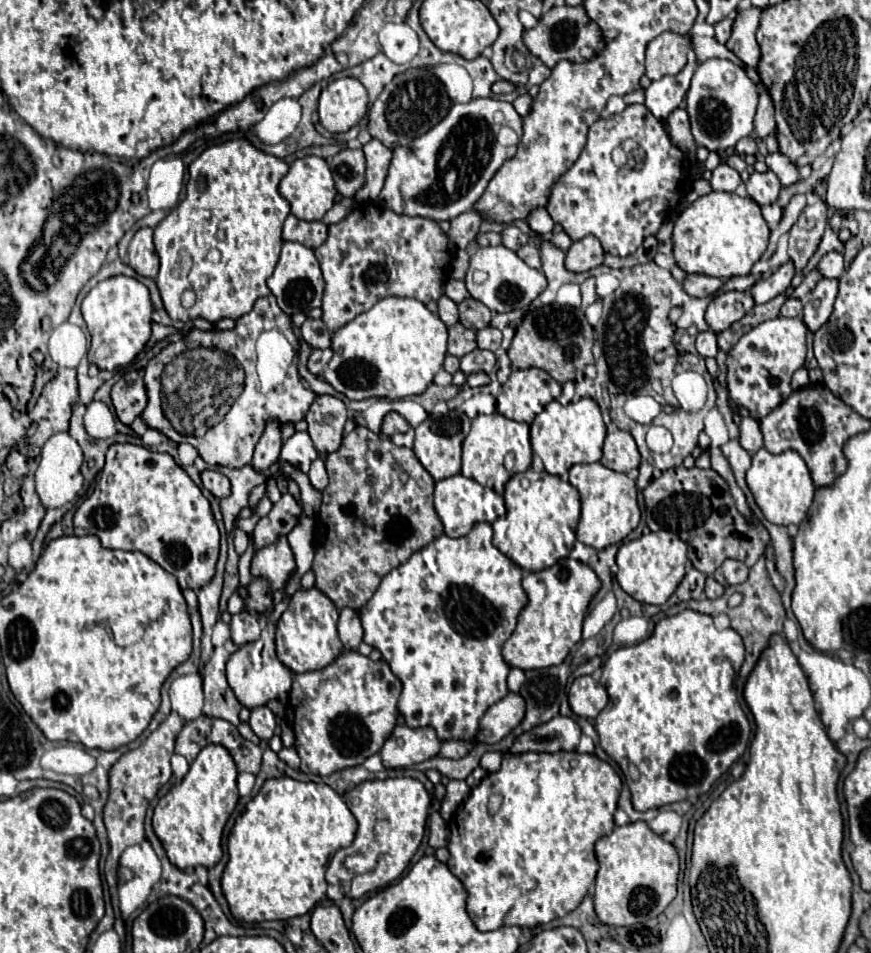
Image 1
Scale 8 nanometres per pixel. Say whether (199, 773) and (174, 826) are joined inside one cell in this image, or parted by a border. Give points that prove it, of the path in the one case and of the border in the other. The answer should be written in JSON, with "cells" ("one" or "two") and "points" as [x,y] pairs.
{"cells":"one","points":[[172,805]]}

